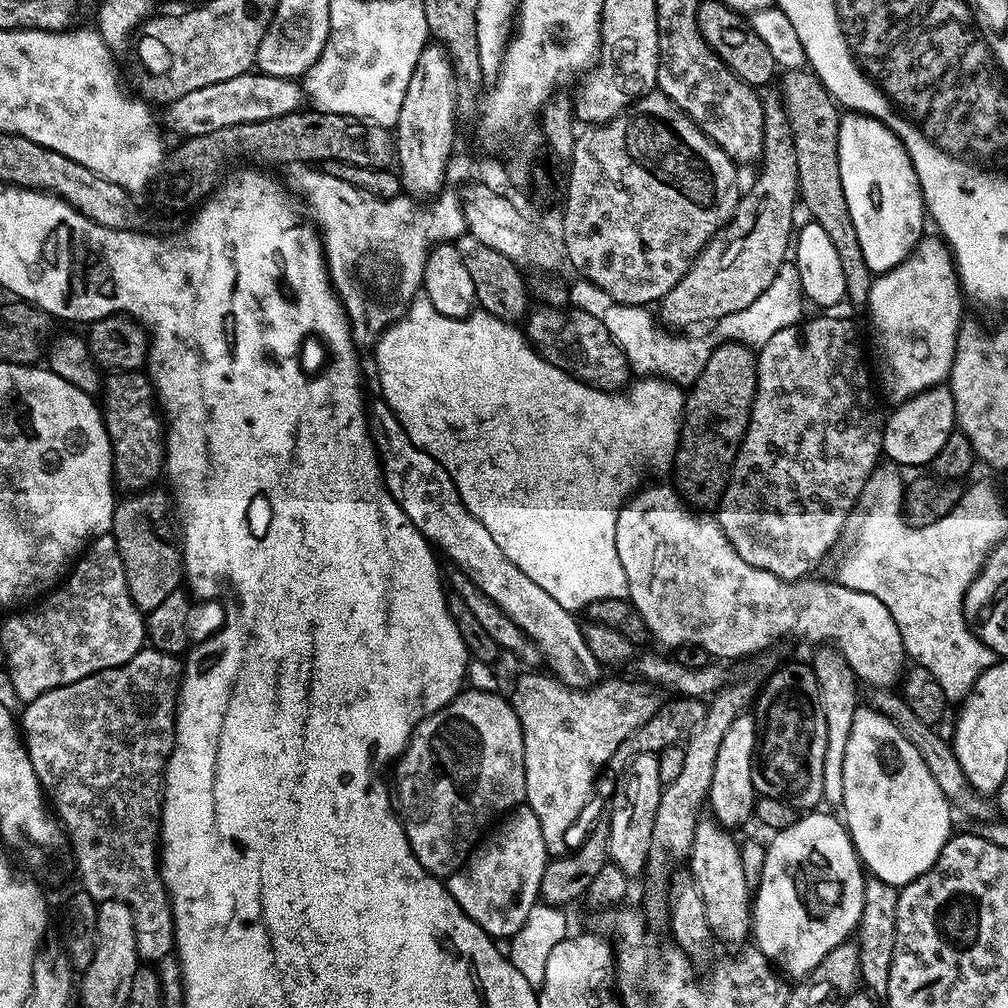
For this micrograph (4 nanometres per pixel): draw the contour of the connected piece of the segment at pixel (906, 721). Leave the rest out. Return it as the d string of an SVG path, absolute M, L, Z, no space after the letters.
M875 688L871 689L867 703L873 708L877 708L882 714L886 714L899 728L902 734L906 734L906 738L910 738L910 742L914 742L914 746L922 754L922 758L926 762L926 766L930 770L930 774L934 774L934 782L938 782L938 786L942 786L942 794L946 794L948 803L952 805L957 813L960 812L964 816L969 816L972 820L988 820L993 819L994 804L987 795L975 792L970 786L970 782L964 773L964 767L958 762L958 758L954 754L951 743L947 739L944 740L936 733L937 729L933 725L922 722L922 718L918 718L918 714L914 714L914 710L910 710L910 706L906 703L903 695L899 691L892 688Z

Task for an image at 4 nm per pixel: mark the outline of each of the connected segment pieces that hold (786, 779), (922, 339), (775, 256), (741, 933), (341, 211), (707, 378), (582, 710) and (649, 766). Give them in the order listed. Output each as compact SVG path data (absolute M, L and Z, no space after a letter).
M788 664L780 668L759 689L754 700L758 725L758 762L753 764L754 786L761 797L788 801L797 810L812 810L823 801L822 766L826 766L826 714L822 711L822 694L818 678L811 667Z
M936 234L925 235L917 242L910 255L898 266L894 266L894 270L881 272L873 279L866 311L872 319L872 348L876 351L874 376L878 381L879 395L885 401L888 399L889 405L904 404L930 388L943 385L951 377L956 339L962 323L960 300L962 301L960 279L956 277L952 253Z
M770 90L763 95L763 154L755 182L741 195L735 214L723 229L722 236L715 235L707 246L697 254L692 265L679 282L659 301L658 320L668 330L696 330L699 324L714 324L726 314L737 313L754 302L758 295L773 282L775 274L789 255L794 236L794 206L797 207L799 188L797 186L797 155L794 153L793 131L790 130L789 116L785 112L784 101L779 91Z
M701 819L694 834L694 846L690 857L692 873L690 879L706 902L706 922L710 922L713 937L728 944L743 945L752 930L753 889L748 888L742 870L740 844L733 833L716 823L715 819Z
M289 163L286 171L288 171L287 183L290 188L292 183L291 191L303 201L306 208L308 203L313 216L311 219L322 233L324 258L328 261L328 277L331 278L336 296L348 315L352 327L352 341L361 349L371 349L391 324L404 317L409 304L421 291L426 262L432 249L437 244L456 242L468 232L461 197L457 193L456 197L454 193L448 192L449 190L444 190L431 201L432 208L427 208L424 205L427 203L407 194L389 200L374 197L366 190L343 181L342 178L324 173L319 167L310 164Z
M717 343L697 380L687 389L684 398L684 421L680 427L680 444L676 447L674 461L674 487L693 509L715 509L724 497L740 443L744 441L748 429L752 403L756 397L756 358L757 353L746 344Z
M524 670L524 673L516 680L516 685L513 686L512 692L510 691L510 699L514 710L518 714L518 722L522 726L522 742L524 743L524 761L526 762L526 794L524 795L527 807L534 810L534 814L538 814L538 820L542 826L542 836L546 842L546 850L548 851L549 857L555 858L563 856L569 851L570 843L568 844L568 831L575 826L580 820L580 815L584 812L584 807L587 806L587 796L591 794L592 787L596 784L596 775L600 771L605 771L606 765L609 763L612 755L615 754L618 746L622 741L630 737L636 730L638 730L648 719L655 715L656 711L661 706L661 697L655 696L657 693L643 692L639 688L641 685L627 684L624 680L608 680L605 679L603 682L585 690L582 688L567 688L562 681L557 680L555 676L551 674L545 674L536 672L540 670Z
M654 752L639 757L630 768L627 777L628 789L616 800L612 814L608 816L610 826L610 842L608 843L608 858L623 870L630 878L643 877L648 867L648 855L654 834L654 822L660 805L662 785L658 774L659 755Z

